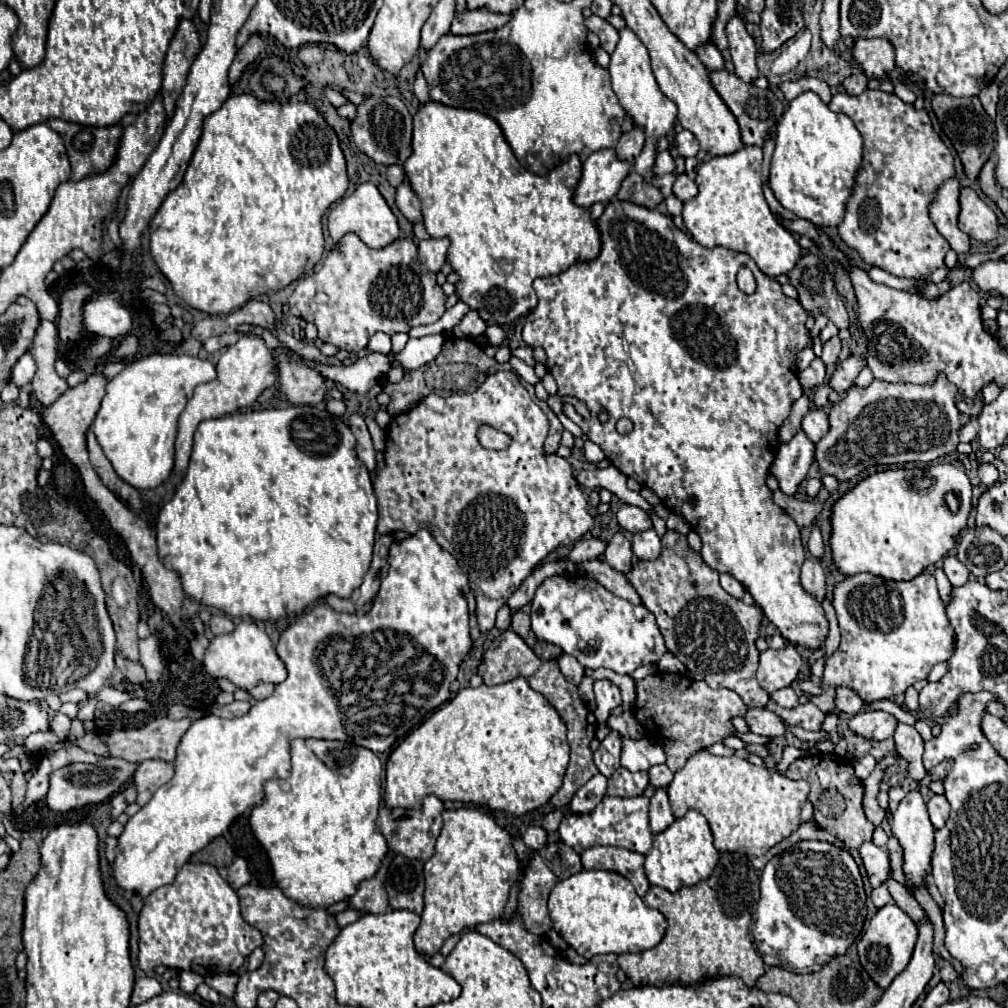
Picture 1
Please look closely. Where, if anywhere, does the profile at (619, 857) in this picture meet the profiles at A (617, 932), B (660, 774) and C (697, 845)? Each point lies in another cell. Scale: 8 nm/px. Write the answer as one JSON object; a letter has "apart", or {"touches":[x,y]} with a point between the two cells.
{"A":{"touches":[620,874]},"B":"apart","C":{"touches":[645,872]}}

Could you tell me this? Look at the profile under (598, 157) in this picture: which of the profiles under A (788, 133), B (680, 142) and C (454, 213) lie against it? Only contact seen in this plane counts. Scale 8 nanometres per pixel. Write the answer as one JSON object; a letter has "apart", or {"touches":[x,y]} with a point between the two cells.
{"A":"apart","B":"apart","C":{"touches":[576,187]}}

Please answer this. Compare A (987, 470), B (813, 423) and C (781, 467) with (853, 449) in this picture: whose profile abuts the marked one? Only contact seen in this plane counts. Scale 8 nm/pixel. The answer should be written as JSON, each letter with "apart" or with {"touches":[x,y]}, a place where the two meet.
{"A":"apart","B":{"touches":[828,429]},"C":{"touches":[814,453]}}

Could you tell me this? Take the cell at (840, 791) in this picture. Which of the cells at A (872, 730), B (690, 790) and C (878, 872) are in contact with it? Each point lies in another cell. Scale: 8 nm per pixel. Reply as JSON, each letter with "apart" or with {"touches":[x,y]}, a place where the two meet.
{"A":"apart","B":{"touches":[800,779]},"C":{"touches":[863,842]}}

